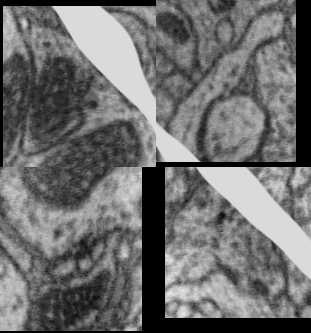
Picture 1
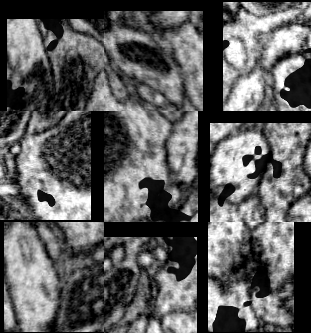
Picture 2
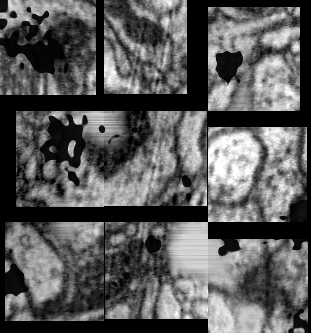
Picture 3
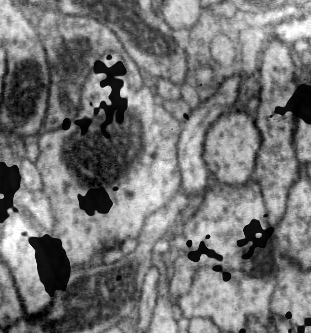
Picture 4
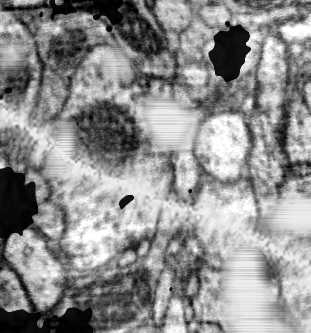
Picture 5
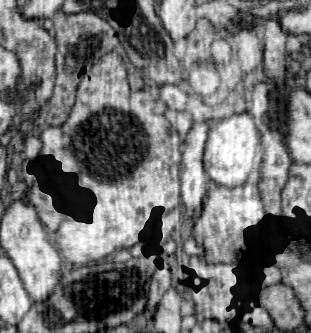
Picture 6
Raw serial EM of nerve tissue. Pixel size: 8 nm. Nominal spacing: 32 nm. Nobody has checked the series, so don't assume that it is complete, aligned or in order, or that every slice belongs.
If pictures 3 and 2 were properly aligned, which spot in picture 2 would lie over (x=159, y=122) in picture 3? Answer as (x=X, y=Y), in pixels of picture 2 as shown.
(x=144, y=135)

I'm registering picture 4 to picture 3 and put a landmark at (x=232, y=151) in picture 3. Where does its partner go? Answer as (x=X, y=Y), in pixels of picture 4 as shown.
(x=235, y=134)

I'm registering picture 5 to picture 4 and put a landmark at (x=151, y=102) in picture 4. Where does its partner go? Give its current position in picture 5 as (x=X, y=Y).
(x=141, y=101)

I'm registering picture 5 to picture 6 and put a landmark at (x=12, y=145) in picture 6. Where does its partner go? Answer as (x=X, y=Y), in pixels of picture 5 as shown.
(x=18, y=149)

